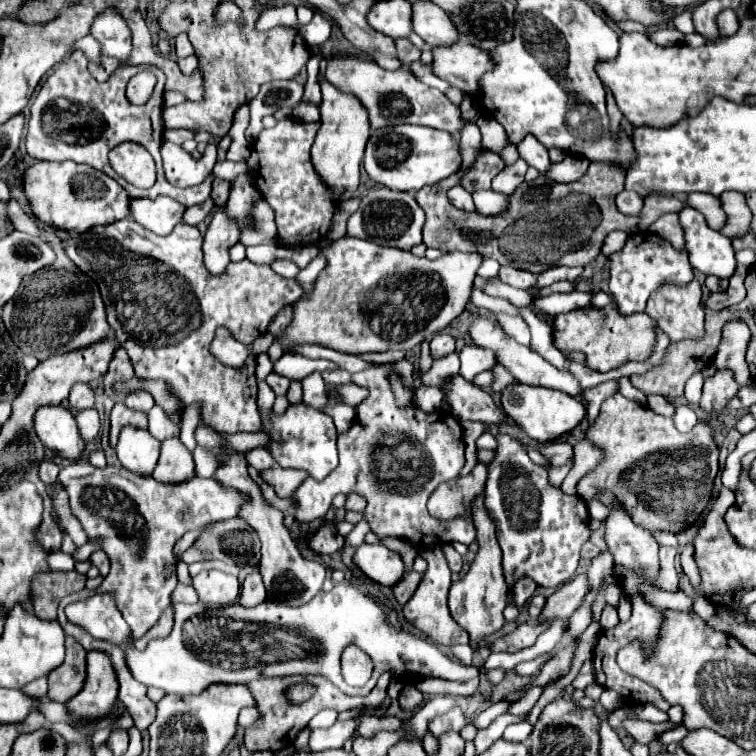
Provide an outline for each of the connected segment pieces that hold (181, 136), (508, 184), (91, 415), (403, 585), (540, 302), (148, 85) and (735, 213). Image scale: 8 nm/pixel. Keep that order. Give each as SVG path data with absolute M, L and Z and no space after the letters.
M167 129L164 132L166 140L174 142L174 144L184 144L186 140L192 140L196 132L188 132L188 130Z
M518 158L518 162L514 162L512 166L506 166L500 174L496 174L496 178L492 180L492 190L512 194L524 182L526 170L528 170L528 164L524 164L524 160Z
M94 408L78 412L76 414L76 424L80 428L80 436L84 438L84 442L92 442L100 430L100 420L98 420L98 412Z
M412 572L412 574L408 574L408 576L402 576L402 578L400 578L400 580L394 584L392 592L394 592L394 598L396 598L396 602L398 602L400 606L404 606L404 604L406 604L406 602L412 598L414 590L418 588L420 578L422 578L422 574Z
M568 292L568 294L550 294L534 300L534 308L546 314L558 316L564 312L572 312L576 308L586 308L592 304L592 292Z
M149 71L140 72L132 76L132 80L128 82L126 88L126 96L134 102L134 104L145 104L148 100L147 95L151 95L156 84L156 77Z
M724 192L724 196L720 196L720 202L722 202L724 212L728 214L728 222L722 228L722 234L728 238L734 238L734 236L742 236L744 232L748 232L752 214L744 202L744 194Z

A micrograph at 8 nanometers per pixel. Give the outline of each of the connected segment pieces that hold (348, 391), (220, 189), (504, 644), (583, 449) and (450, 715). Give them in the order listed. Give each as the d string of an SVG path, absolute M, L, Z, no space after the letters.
M348 384L348 386L328 386L328 390L330 390L330 388L340 390L340 400L342 400L344 404L348 404L348 406L360 404L360 400L366 396L366 390L360 388L360 386L356 386L356 384Z
M216 178L216 180L212 182L212 196L210 196L210 198L214 200L216 206L224 204L224 202L228 200L228 182Z
M522 624L518 626L514 632L510 632L506 638L498 638L494 642L490 642L490 652L514 652L526 646L532 646L538 638L540 632L544 632L548 628L548 624Z
M582 438L580 442L574 444L574 466L570 470L570 474L566 476L566 480L562 482L562 488L566 494L574 494L576 492L576 484L594 468L598 468L598 464L604 460L606 452L604 448L600 448L598 444L594 444L588 438Z
M456 706L456 708L448 710L446 714L436 716L436 718L428 724L428 730L430 730L434 736L440 736L440 734L444 734L444 732L448 732L448 730L456 730L456 732L458 732L464 724L466 724L466 722L464 722L464 714L462 714L462 710Z

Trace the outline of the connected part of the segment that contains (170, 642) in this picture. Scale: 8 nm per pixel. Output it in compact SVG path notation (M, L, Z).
M344 582L336 584L330 592L320 592L298 608L270 600L248 610L240 604L228 604L224 608L200 602L175 604L172 632L164 638L154 638L142 652L132 646L130 628L110 596L96 594L84 602L70 604L66 616L70 622L84 626L96 640L118 646L126 644L126 664L132 676L144 686L162 688L166 694L200 694L214 682L248 684L256 678L292 676L300 672L322 672L330 680L342 680L340 654L348 644L356 644L372 658L372 682L376 682L382 672L396 676L404 676L406 672L406 676L436 676L444 680L478 676L476 666L452 662L452 658L430 640L394 630L382 608L370 596L360 592L354 584Z

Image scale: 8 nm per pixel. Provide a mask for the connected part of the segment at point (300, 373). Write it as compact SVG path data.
M284 352L280 356L280 360L274 362L274 370L290 380L302 380L306 374L310 374L314 370L322 372L326 368L338 368L338 364L334 364L330 360L312 360L300 352Z

